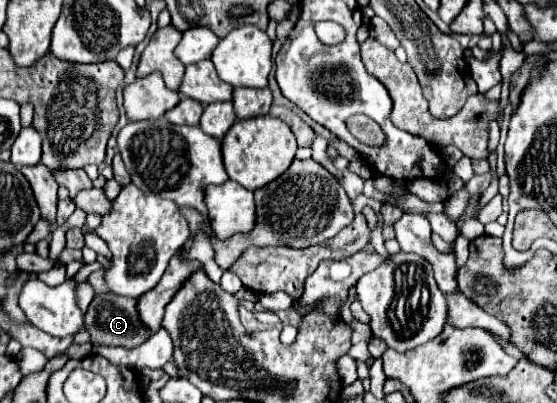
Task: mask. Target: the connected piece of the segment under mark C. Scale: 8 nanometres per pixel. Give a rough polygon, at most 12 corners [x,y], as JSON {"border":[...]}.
{"border":[[95,296],[91,342],[135,348],[149,338],[135,298]]}

